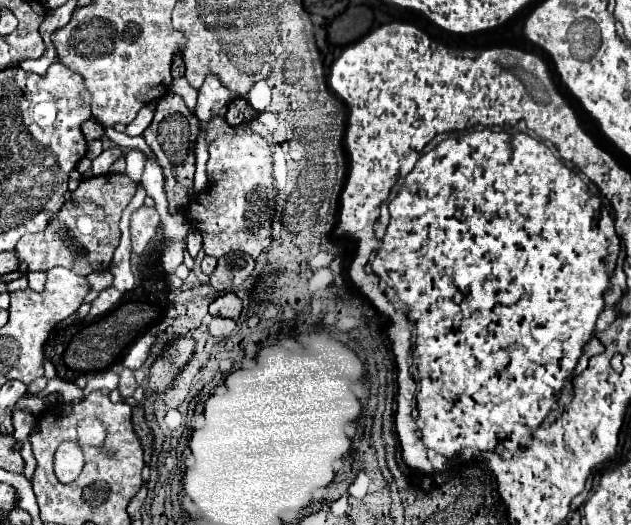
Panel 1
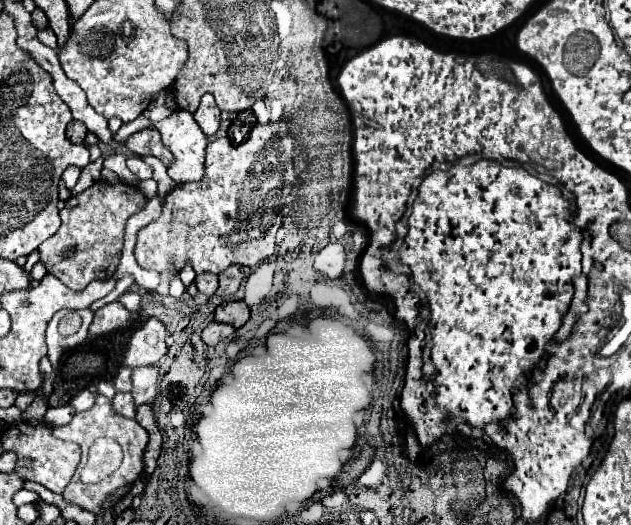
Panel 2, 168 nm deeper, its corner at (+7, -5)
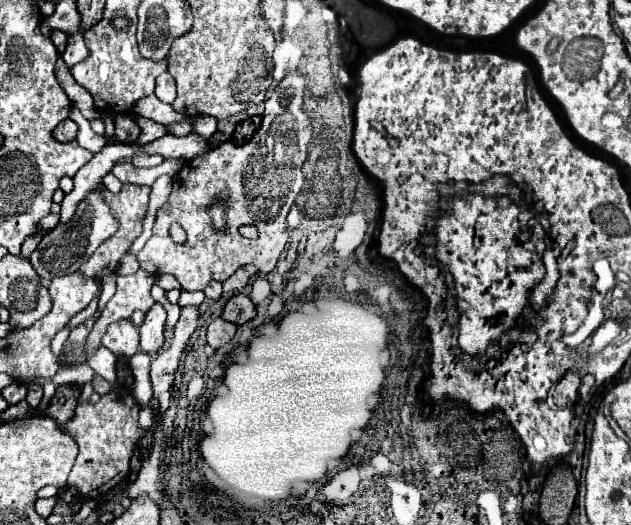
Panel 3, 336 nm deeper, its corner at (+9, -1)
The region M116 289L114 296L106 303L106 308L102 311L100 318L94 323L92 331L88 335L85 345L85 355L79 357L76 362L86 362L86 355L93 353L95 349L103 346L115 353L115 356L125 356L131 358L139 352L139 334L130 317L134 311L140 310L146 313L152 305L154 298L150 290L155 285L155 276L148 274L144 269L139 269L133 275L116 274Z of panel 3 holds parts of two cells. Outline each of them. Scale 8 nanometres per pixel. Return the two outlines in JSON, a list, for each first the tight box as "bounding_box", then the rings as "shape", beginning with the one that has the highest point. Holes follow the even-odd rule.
[{"bounding_box":[76,269,155,363],"shape":[[[139,269],[133,275],[116,274],[116,278],[114,296],[106,303],[106,308],[102,311],[100,318],[94,323],[86,341],[85,355],[79,357],[76,360],[77,363],[86,362],[86,355],[93,353],[101,346],[104,332],[113,322],[128,319],[137,310],[146,313],[155,303],[150,295],[150,290],[155,285],[154,275],[148,274],[144,269]]]},{"bounding_box":[101,318,139,358],"shape":[[[130,318],[123,319],[121,322],[113,322],[104,332],[101,346],[107,347],[109,351],[115,353],[115,356],[131,358],[139,352],[138,329]]]}]

